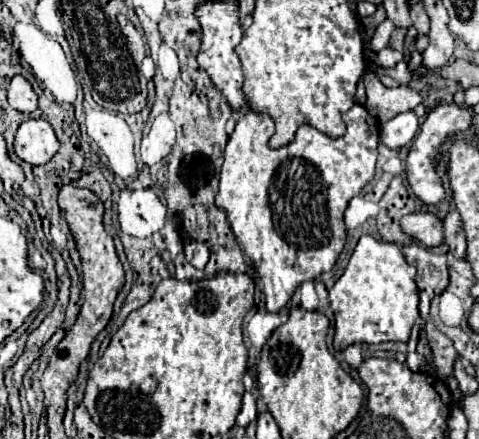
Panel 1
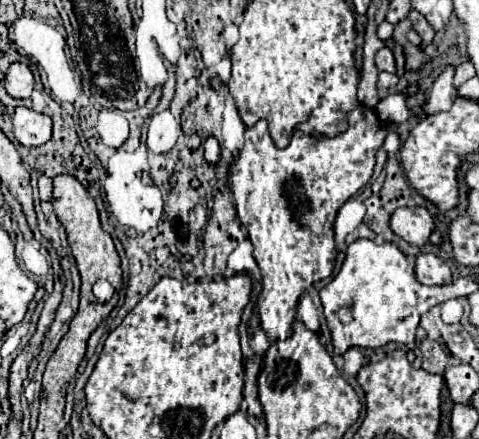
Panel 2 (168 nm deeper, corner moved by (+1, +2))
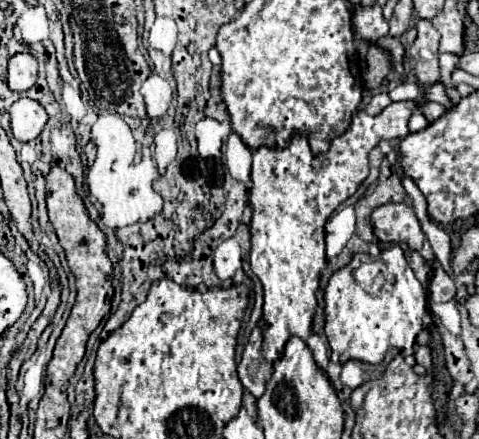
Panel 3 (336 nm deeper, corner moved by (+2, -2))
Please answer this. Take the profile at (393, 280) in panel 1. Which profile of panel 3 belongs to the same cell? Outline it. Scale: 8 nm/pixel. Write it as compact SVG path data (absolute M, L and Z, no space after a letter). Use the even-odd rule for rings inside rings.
M400 246L382 250L380 256L372 258L370 254L356 254L348 266L334 272L326 288L326 336L332 348L332 362L360 360L368 364L380 364L388 350L412 346L418 332L422 330L422 318L426 314L426 292L416 280L412 268L408 266ZM374 282L380 282L380 288L374 292Z

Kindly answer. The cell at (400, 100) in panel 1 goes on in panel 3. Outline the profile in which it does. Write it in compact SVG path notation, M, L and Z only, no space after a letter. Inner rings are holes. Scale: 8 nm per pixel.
M426 102L426 104L420 104L420 108L418 108L418 110L426 116L426 120L428 120L428 122L438 120L438 118L446 112L446 108L444 108L444 106L440 106L440 104L436 104L436 102Z

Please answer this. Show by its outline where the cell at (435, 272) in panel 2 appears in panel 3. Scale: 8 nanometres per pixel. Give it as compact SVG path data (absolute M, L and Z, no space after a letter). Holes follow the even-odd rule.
M436 268L434 278L432 278L432 284L430 284L430 298L434 302L448 302L454 296L456 296L454 280L442 268Z

